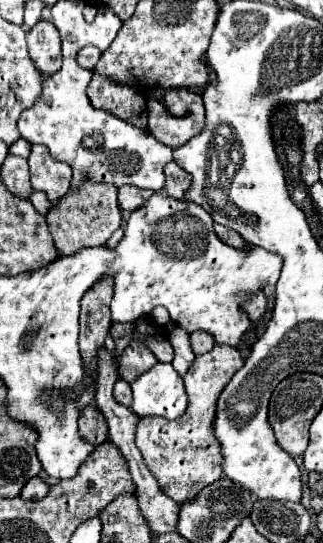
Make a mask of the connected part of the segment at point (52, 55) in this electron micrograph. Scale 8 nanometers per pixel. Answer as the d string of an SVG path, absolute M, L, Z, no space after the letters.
M38 21L26 33L26 43L30 59L42 77L58 73L58 67L62 65L62 49L58 41L58 29L54 29L52 21Z

